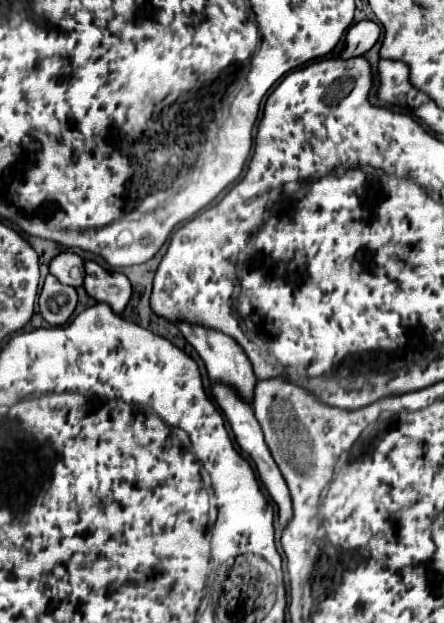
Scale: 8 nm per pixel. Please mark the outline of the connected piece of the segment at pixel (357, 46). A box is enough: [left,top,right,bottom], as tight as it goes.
[340,20,380,60]

